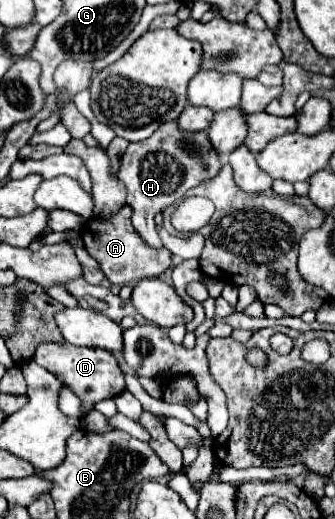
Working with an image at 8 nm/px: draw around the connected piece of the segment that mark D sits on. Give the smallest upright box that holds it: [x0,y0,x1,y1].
[34,341,126,413]

